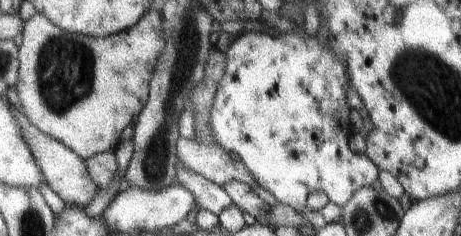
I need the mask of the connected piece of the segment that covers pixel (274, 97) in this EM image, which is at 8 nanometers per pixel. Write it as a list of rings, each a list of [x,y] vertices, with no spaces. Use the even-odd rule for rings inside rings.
[[[303,27],[294,33],[271,35],[250,32],[238,35],[226,55],[224,77],[218,83],[216,97],[210,109],[210,131],[216,143],[240,159],[252,173],[256,183],[263,187],[277,203],[284,203],[302,213],[307,207],[308,195],[322,191],[329,201],[346,205],[360,187],[372,187],[379,169],[366,154],[355,153],[348,142],[354,133],[346,103],[350,79],[346,65],[334,55],[326,43],[310,37]]]

